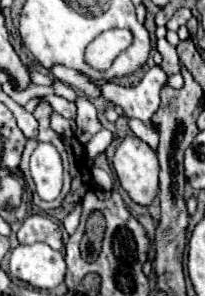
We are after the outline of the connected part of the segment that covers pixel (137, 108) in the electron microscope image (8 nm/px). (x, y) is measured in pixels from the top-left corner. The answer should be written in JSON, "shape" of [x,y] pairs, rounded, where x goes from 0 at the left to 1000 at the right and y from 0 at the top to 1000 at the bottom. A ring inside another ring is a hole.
{"shape":[[[741,223],[732,236],[712,236],[693,277],[644,297],[605,297],[517,270],[459,270],[459,277],[498,297],[507,331],[537,338],[546,351],[576,351],[624,399],[663,399],[712,426],[751,432],[741,392],[780,358],[771,311],[810,277],[810,243],[780,223]]]}

